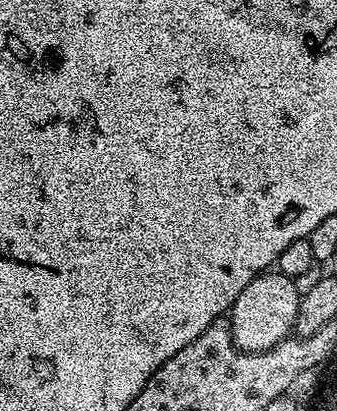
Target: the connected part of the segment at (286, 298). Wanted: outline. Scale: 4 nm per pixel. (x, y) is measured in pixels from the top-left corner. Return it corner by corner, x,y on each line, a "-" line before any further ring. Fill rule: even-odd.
264,272
249,283
241,296
237,296
229,311
229,325
235,345
240,350
268,350
292,333
301,297
300,287
295,286
298,285
284,274

